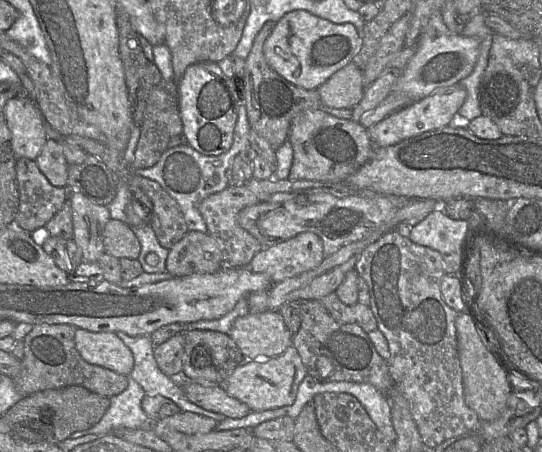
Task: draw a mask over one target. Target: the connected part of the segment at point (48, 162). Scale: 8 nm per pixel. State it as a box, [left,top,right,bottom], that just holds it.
[35,138,69,186]

